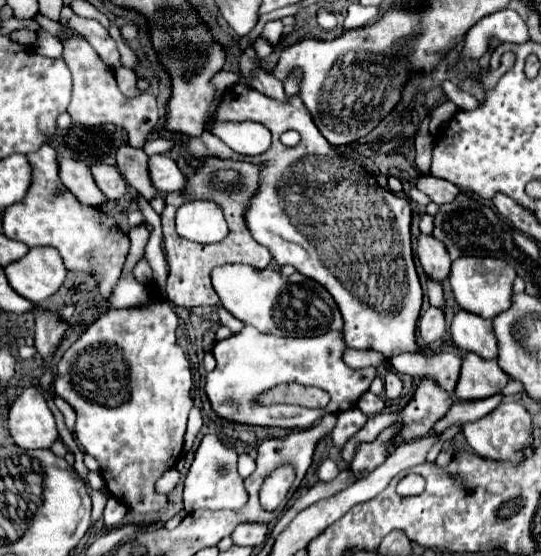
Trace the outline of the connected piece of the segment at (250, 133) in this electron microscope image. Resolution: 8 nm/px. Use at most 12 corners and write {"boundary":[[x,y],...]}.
{"boundary":[[217,91],[205,129],[243,155],[261,155],[271,133],[261,123],[217,121],[223,91]]}

